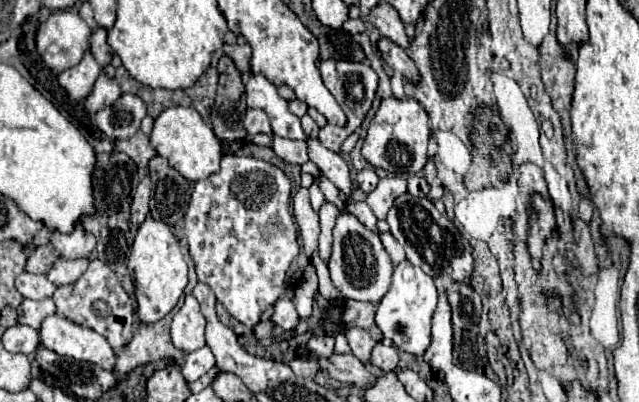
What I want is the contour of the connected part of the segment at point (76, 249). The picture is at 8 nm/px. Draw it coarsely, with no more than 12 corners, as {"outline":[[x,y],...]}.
{"outline":[[82,226],[52,234],[52,246],[66,260],[90,258],[96,238]]}

